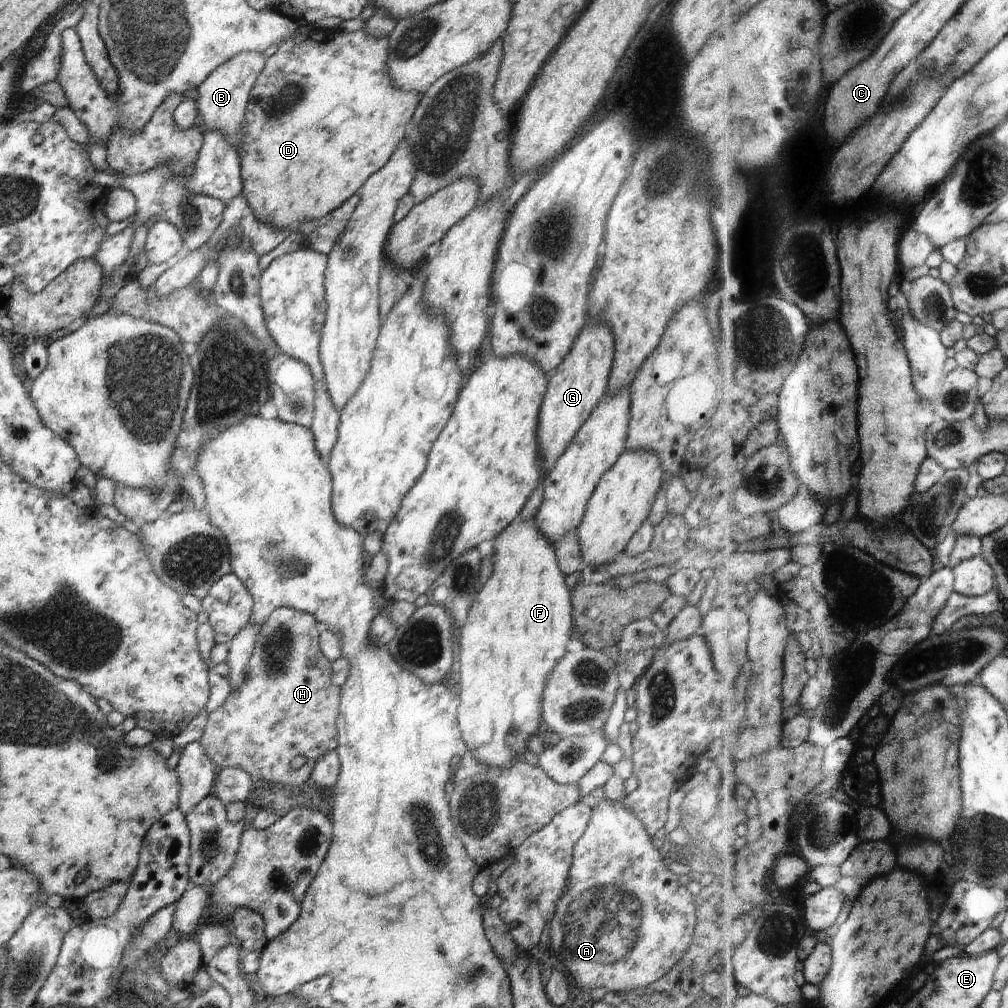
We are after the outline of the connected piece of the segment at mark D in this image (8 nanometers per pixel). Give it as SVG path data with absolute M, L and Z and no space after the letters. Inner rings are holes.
M310 28L307 34L293 34L279 45L276 53L266 60L264 69L256 78L256 83L250 92L250 100L244 114L244 136L240 144L239 160L241 163L242 193L246 204L253 210L257 221L270 224L274 228L297 228L302 222L320 220L322 216L340 208L346 200L359 193L362 184L383 168L392 154L405 141L405 129L413 118L414 112L422 98L421 92L400 90L390 81L388 74L388 38L372 38L363 29L356 32L343 32L340 28L315 29Z

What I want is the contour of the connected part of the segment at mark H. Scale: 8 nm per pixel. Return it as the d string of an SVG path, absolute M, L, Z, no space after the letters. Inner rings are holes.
M276 608L268 619L256 640L254 654L246 666L246 680L226 698L226 702L208 714L206 728L199 744L212 758L217 770L224 768L242 768L246 770L254 783L270 786L286 785L305 788L311 784L314 762L326 752L335 750L336 718L340 703L340 687L332 683L332 664L326 660L319 648L321 628L312 614L299 612L294 608ZM296 756L304 756L306 765L294 769L291 762Z

